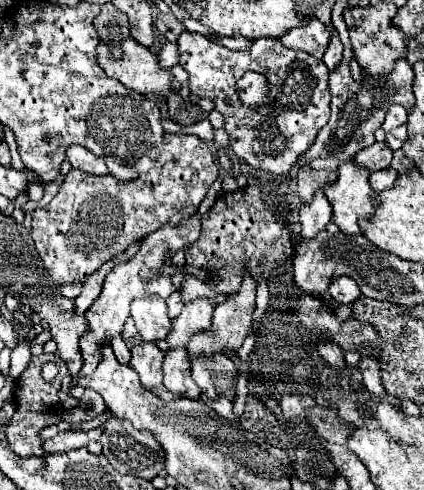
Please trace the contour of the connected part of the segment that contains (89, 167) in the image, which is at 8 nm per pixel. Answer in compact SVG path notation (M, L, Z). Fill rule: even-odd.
M83 146L67 148L67 160L71 162L73 168L79 168L87 174L107 174L109 172L105 166L105 160L99 160L99 156L95 156Z

